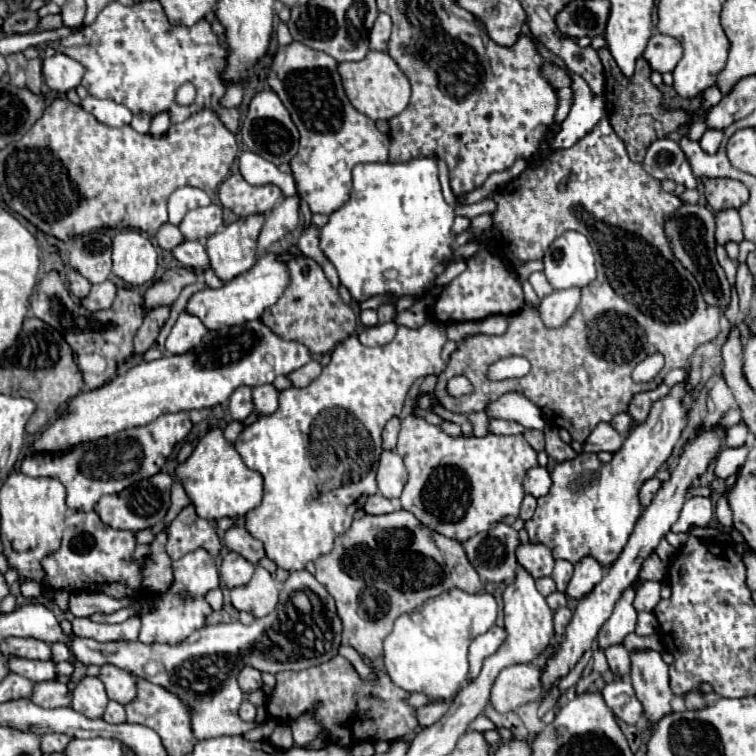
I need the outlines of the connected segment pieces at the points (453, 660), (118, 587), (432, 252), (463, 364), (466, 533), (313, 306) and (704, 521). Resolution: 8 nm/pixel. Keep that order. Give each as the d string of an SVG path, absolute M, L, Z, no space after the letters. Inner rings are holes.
M453 589L445 595L439 595L439 597L433 597L433 599L425 601L421 607L413 609L411 613L401 615L395 621L393 631L385 637L383 661L385 661L387 675L401 689L405 689L409 693L413 693L413 691L423 693L423 695L427 695L429 701L447 701L447 699L451 699L469 675L467 653L469 653L471 641L477 635L485 633L495 623L495 617L497 617L497 603L495 603L493 595L489 595L489 593L469 595L461 589Z
M73 511L65 519L61 549L55 555L43 559L43 569L47 577L41 585L53 591L105 591L113 587L113 597L131 595L137 599L141 589L141 561L131 559L133 551L135 535L131 531L117 531L105 525L95 511Z
M417 157L407 163L361 163L353 169L353 191L349 203L329 215L329 223L321 229L321 249L335 265L341 283L349 289L355 301L365 301L375 295L391 293L393 297L377 309L379 323L393 321L397 315L397 301L403 295L421 299L431 291L433 281L455 259L455 211L441 195L437 175L437 161Z
M603 117L591 133L587 133L579 143L575 143L573 149L553 153L537 169L527 167L519 175L519 179L512 180L506 184L503 191L495 195L495 203L497 211L493 213L493 225L503 233L505 243L519 261L541 259L545 247L549 247L549 243L553 243L557 235L575 229L589 239L595 251L597 279L589 287L581 289L581 303L577 311L559 329L545 327L537 309L525 305L517 315L507 317L509 327L505 335L475 335L463 341L451 355L447 369L439 375L435 387L435 395L445 409L469 415L475 411L485 411L489 403L499 399L503 393L517 391L531 399L543 411L545 421L559 429L567 429L575 441L583 443L601 421L611 421L617 413L627 411L633 393L653 389L657 383L661 383L661 379L649 383L635 383L631 379L631 371L639 361L657 351L663 353L665 367L661 371L661 377L665 377L669 369L685 367L687 359L699 345L719 335L721 311L717 307L709 307L703 301L695 277L689 271L685 271L681 263L677 263L663 233L665 215L671 215L681 205L681 199L673 193L665 193L661 189L659 179L651 177L641 163L633 163L627 157L625 145L621 143L621 139L617 139L607 117ZM509 355L527 357L531 363L531 371L521 379L505 379L497 383L489 381L487 367L493 361ZM457 375L463 375L471 381L473 391L469 395L451 397L447 393L447 381Z
M407 415L401 421L401 433L397 443L397 453L401 455L407 471L409 481L401 493L401 505L405 511L413 513L423 525L431 531L437 531L455 541L467 541L469 537L493 529L497 523L507 519L507 525L519 517L519 507L525 497L523 493L523 477L525 473L537 465L537 453L533 447L523 439L523 435L487 435L483 439L471 437L449 437L439 427L429 425L425 419L415 415Z
M293 259L293 263L289 263L289 271L293 275L293 283L289 285L289 291L285 291L285 295L273 307L263 311L263 325L267 325L281 339L303 343L305 347L309 347L313 355L331 353L337 343L355 333L357 315L341 299L337 289L333 289L323 269L313 259Z
M691 497L685 501L677 523L671 527L673 533L685 533L689 527L705 527L713 517L713 503L709 497Z

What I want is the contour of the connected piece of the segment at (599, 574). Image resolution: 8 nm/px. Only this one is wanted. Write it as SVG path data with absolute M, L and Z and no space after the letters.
M585 557L575 565L575 573L565 589L565 595L573 597L573 599L583 599L587 597L595 585L603 579L605 569L593 559L593 557Z

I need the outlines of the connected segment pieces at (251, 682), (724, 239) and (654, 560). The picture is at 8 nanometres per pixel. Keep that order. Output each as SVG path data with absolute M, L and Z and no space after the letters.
M245 667L241 673L239 673L239 687L243 693L253 693L257 689L263 687L263 679L261 679L261 673L253 667Z
M735 209L717 211L715 213L715 221L717 221L715 239L717 239L719 245L725 245L729 241L735 241L735 243L741 243L743 241L741 219L739 219L739 213Z
M653 553L653 555L649 555L649 557L645 559L645 563L643 563L643 567L641 567L641 573L639 573L639 579L643 579L643 581L647 581L647 579L663 581L665 569L667 569L667 565Z

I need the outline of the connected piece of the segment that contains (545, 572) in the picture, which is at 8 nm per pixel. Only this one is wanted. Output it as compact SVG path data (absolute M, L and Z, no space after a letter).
M533 543L519 545L517 561L533 579L549 577L555 563L551 551L545 545L533 545Z

